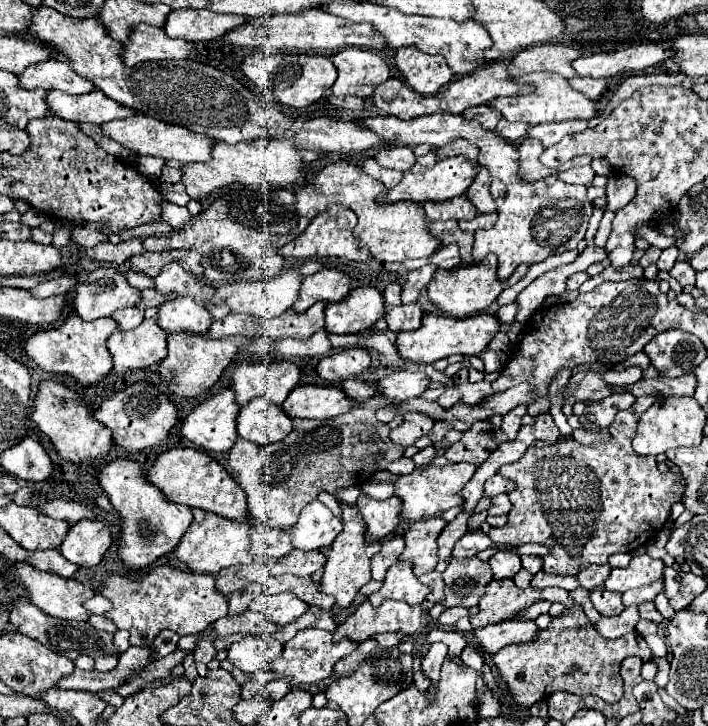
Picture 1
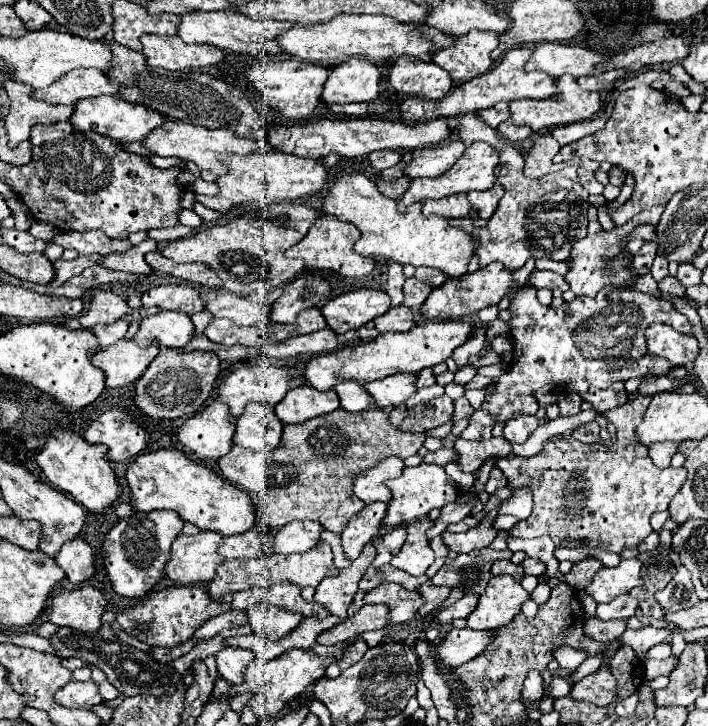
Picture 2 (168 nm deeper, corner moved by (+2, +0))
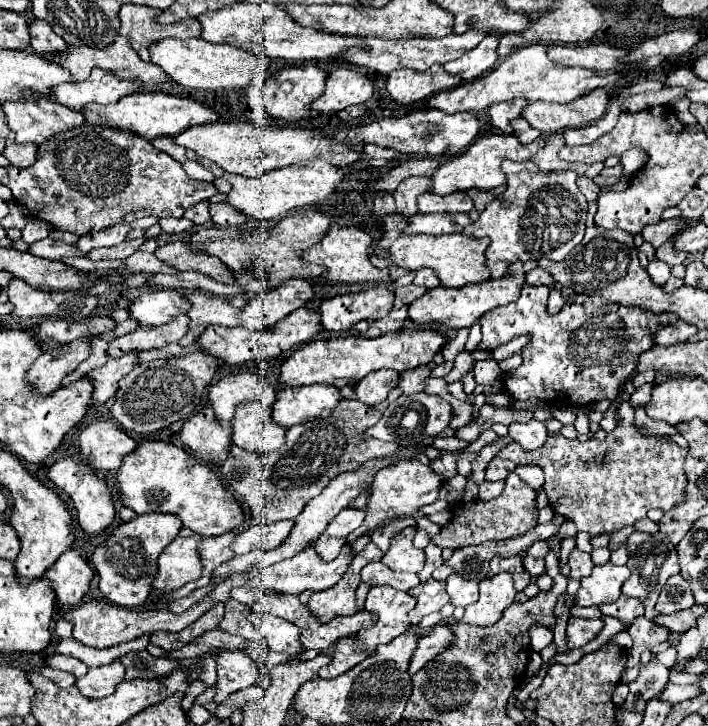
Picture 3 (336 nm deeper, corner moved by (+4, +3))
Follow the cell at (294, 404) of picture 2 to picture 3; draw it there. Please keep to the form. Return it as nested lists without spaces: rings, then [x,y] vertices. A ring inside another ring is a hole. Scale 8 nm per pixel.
[[[329,384],[283,388],[273,404],[273,420],[279,426],[291,428],[313,418],[325,418],[339,404],[339,388]]]

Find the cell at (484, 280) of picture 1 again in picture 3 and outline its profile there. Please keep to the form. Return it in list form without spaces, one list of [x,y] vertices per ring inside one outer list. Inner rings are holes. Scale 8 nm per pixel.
[[[515,262],[509,266],[507,274],[503,278],[491,278],[487,282],[481,284],[467,284],[461,288],[447,288],[447,286],[437,286],[427,290],[425,296],[417,298],[411,306],[409,306],[409,318],[415,324],[429,324],[429,322],[443,322],[445,326],[453,326],[453,328],[465,328],[471,326],[477,318],[481,318],[485,312],[497,308],[497,306],[505,306],[513,300],[519,298],[521,286],[525,284],[525,270],[523,270],[523,262]]]

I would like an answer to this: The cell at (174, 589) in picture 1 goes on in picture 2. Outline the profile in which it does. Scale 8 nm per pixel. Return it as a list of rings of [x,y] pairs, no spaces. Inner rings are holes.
[[[167,587],[157,593],[147,595],[137,601],[133,607],[117,615],[117,623],[125,633],[135,635],[137,639],[153,647],[175,647],[193,637],[193,633],[211,617],[231,611],[231,595],[223,595],[219,601],[209,599],[205,587]]]

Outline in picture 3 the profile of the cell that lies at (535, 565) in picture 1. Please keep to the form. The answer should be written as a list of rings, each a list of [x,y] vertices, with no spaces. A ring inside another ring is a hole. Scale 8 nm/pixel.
[[[525,556],[523,558],[523,566],[527,568],[527,572],[531,574],[531,576],[541,576],[543,572],[545,572],[545,562],[543,562],[543,558],[533,558],[533,556]]]

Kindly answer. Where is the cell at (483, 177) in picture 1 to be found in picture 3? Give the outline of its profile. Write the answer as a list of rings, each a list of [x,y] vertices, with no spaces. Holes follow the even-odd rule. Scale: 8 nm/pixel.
[[[469,190],[467,194],[469,194],[469,196],[473,198],[473,202],[475,202],[473,210],[469,212],[469,218],[471,218],[471,220],[477,220],[479,214],[485,210],[485,206],[487,206],[489,202],[493,202],[495,196],[497,196],[495,190]]]

